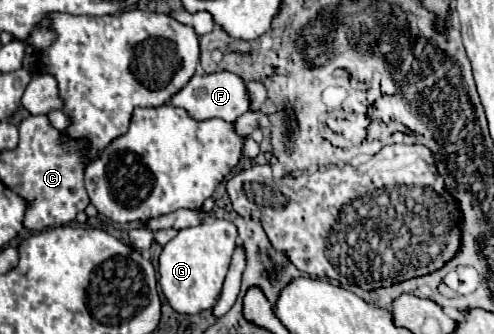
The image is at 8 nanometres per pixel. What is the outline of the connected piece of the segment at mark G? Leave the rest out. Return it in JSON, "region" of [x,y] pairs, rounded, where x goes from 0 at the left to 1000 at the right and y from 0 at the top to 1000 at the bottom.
{"region":[[[421,656],[397,680],[368,686],[324,757],[324,859],[344,919],[360,937],[405,937],[429,925],[441,901],[470,757],[478,746],[482,686],[457,656]]]}

